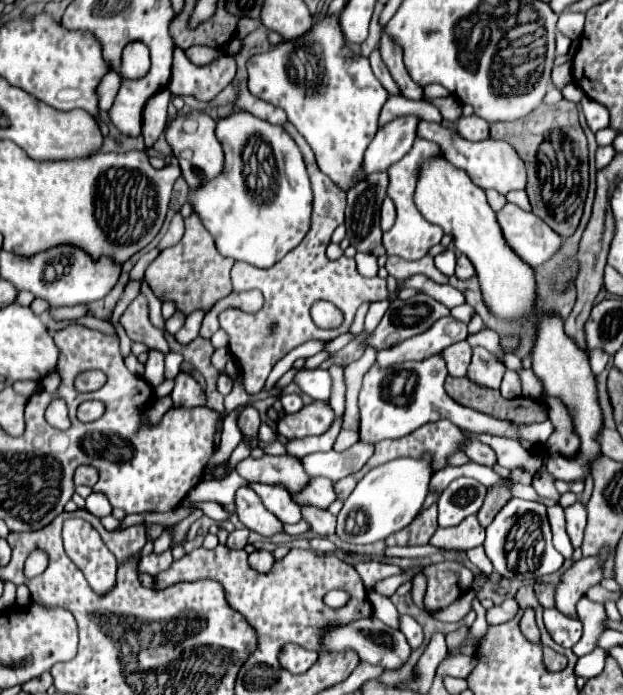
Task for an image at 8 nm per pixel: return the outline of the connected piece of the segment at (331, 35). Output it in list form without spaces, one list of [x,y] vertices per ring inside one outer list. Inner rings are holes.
[[[327,13],[313,25],[313,31],[309,31],[309,35],[282,42],[267,53],[251,57],[247,63],[247,71],[249,91],[255,97],[271,103],[273,107],[281,107],[287,113],[287,119],[297,127],[297,131],[315,151],[319,169],[339,189],[349,191],[365,179],[361,171],[363,155],[367,145],[375,137],[377,119],[389,93],[373,75],[369,61],[361,61],[357,53],[347,49],[347,41],[339,25],[339,15]],[[308,43],[312,44],[312,50],[320,57],[318,65],[322,80],[313,82],[310,88],[300,88],[297,82],[289,80],[287,63],[293,51]]]

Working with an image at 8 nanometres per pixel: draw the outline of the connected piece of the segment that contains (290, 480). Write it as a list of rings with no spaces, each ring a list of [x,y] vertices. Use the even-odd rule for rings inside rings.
[[[263,455],[259,459],[247,457],[237,463],[235,471],[245,481],[259,481],[259,483],[271,483],[271,485],[283,483],[289,489],[289,493],[301,491],[309,481],[309,475],[305,473],[303,465],[291,455],[283,455],[283,457]]]

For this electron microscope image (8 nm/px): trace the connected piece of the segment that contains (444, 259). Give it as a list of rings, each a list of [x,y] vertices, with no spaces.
[[[447,249],[447,251],[443,251],[443,253],[439,253],[439,255],[435,255],[435,267],[443,273],[443,275],[447,275],[447,277],[451,277],[451,275],[455,275],[455,253],[453,253],[453,249]]]

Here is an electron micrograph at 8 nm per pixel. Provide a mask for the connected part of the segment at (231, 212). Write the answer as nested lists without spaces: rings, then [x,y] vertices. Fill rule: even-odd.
[[[245,111],[219,119],[217,139],[225,151],[225,165],[217,179],[203,183],[201,187],[197,187],[197,191],[189,191],[189,203],[193,207],[193,213],[199,215],[203,227],[211,233],[223,257],[245,261],[261,269],[273,267],[279,259],[283,259],[291,249],[295,249],[303,241],[311,227],[313,191],[303,155],[295,141],[283,131],[283,127],[271,125]],[[253,135],[261,135],[261,139],[271,145],[276,162],[278,188],[273,199],[268,201],[255,200],[249,195],[245,185],[242,150]]]

